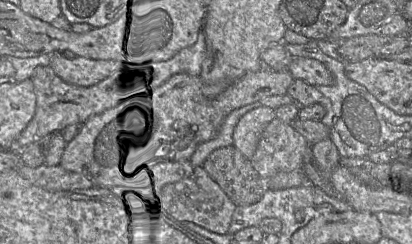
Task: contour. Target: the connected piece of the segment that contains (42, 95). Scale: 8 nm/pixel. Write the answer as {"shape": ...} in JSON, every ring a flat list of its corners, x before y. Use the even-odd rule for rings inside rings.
{"shape":[[193,46,174,51,160,61,152,64,123,61,123,67,120,70,103,81,89,87,64,81,54,72,50,65,37,66,31,78,36,92,36,113,18,136,16,149,23,149,28,144,47,134,61,132,71,124,85,123,93,115,100,114,142,93,165,77,187,74,192,60]]}

